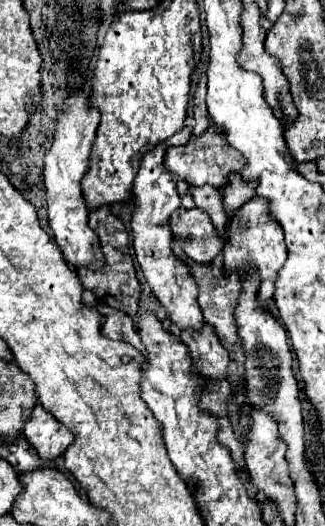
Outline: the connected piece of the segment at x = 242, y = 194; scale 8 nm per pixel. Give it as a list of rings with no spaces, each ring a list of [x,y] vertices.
[[[231,175],[229,177],[229,183],[227,183],[227,187],[223,187],[221,189],[221,197],[223,197],[223,201],[225,201],[225,207],[229,207],[229,209],[239,209],[243,203],[247,203],[253,195],[255,195],[255,191],[253,191],[253,187],[255,187],[257,183],[245,183],[243,179],[241,179],[241,175]]]

